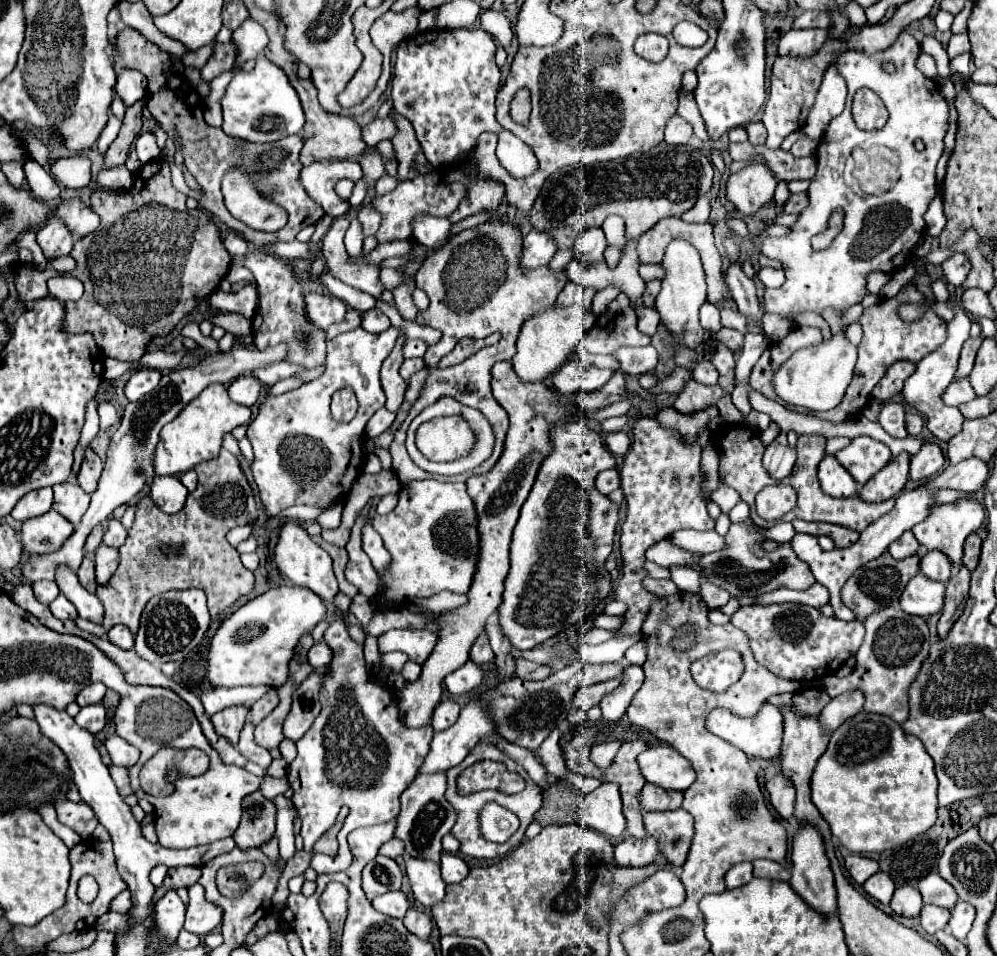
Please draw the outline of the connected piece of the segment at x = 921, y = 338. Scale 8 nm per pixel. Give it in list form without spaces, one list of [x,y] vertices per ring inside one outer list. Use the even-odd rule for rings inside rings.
[[[909,283],[899,291],[899,295],[895,295],[891,299],[881,299],[879,305],[867,307],[863,311],[863,315],[859,317],[859,325],[863,329],[863,339],[857,347],[859,357],[857,357],[853,381],[849,383],[849,389],[847,389],[841,405],[837,405],[837,409],[816,414],[823,421],[831,421],[835,425],[861,415],[861,411],[869,405],[869,395],[871,395],[873,387],[877,385],[877,381],[887,373],[887,369],[895,361],[899,361],[899,359],[919,361],[921,357],[925,357],[927,353],[937,349],[937,345],[941,345],[941,341],[945,341],[945,325],[947,323],[935,315],[929,299],[923,293],[919,293],[913,283]],[[899,303],[921,303],[923,305],[923,317],[917,321],[903,321],[899,317]]]

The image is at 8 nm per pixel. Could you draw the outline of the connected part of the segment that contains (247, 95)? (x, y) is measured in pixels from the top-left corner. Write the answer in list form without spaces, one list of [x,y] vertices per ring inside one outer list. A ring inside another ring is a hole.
[[[259,57],[253,71],[241,71],[227,85],[227,91],[221,99],[223,109],[223,131],[229,137],[245,139],[251,143],[273,143],[283,137],[295,135],[297,129],[303,129],[303,109],[295,89],[291,87],[287,75],[271,63],[267,57]]]

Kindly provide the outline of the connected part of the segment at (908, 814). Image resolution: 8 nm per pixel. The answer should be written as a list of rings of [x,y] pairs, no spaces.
[[[861,711],[833,731],[829,747],[819,757],[811,777],[811,799],[829,823],[831,833],[851,853],[881,853],[907,843],[937,821],[937,777],[933,759],[923,743],[907,735],[891,717]]]

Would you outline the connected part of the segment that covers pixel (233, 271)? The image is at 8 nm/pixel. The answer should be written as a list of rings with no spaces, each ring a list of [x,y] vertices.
[[[236,265],[230,266],[226,275],[226,279],[230,283],[238,283],[244,281],[247,283],[256,284],[251,272],[248,269]]]

